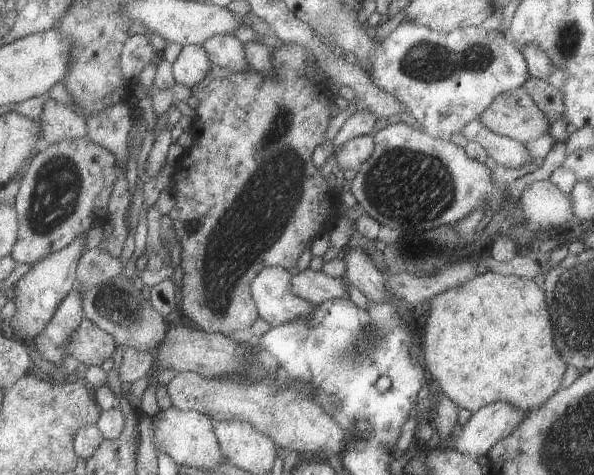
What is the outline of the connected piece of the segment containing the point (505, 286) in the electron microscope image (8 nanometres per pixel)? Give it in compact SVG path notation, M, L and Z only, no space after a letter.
M488 271L485 274L477 274L476 278L473 278L470 282L465 282L463 285L433 296L433 299L427 302L429 304L429 317L426 322L420 324L419 346L421 350L419 351L423 351L425 356L425 370L429 378L434 377L437 379L437 383L441 386L442 394L451 398L451 401L457 404L459 410L466 409L473 414L482 407L502 401L527 413L528 411L539 409L552 395L555 395L559 391L568 365L563 361L561 354L555 347L553 326L551 325L550 313L548 312L547 300L545 298L546 292L541 290L533 279L514 275L502 276Z

